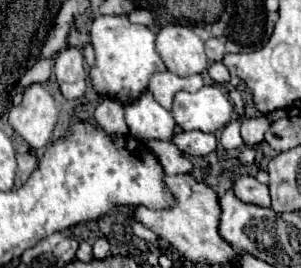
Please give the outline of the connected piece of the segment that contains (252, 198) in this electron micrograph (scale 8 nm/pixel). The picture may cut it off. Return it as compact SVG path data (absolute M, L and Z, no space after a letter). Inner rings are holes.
M236 174L232 180L232 190L234 194L246 202L246 204L254 204L254 206L262 206L262 208L270 208L270 194L268 194L268 186L260 184L254 176L250 174Z

